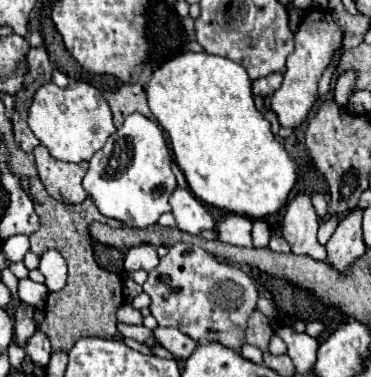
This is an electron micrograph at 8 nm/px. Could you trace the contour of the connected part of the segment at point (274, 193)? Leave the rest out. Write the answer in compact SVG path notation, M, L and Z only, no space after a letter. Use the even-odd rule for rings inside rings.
M184 51L154 69L146 95L150 111L170 137L176 163L182 169L190 191L200 201L248 217L272 215L286 203L288 193L296 183L296 165L286 149L274 139L270 123L256 111L250 79L242 65L206 51Z

